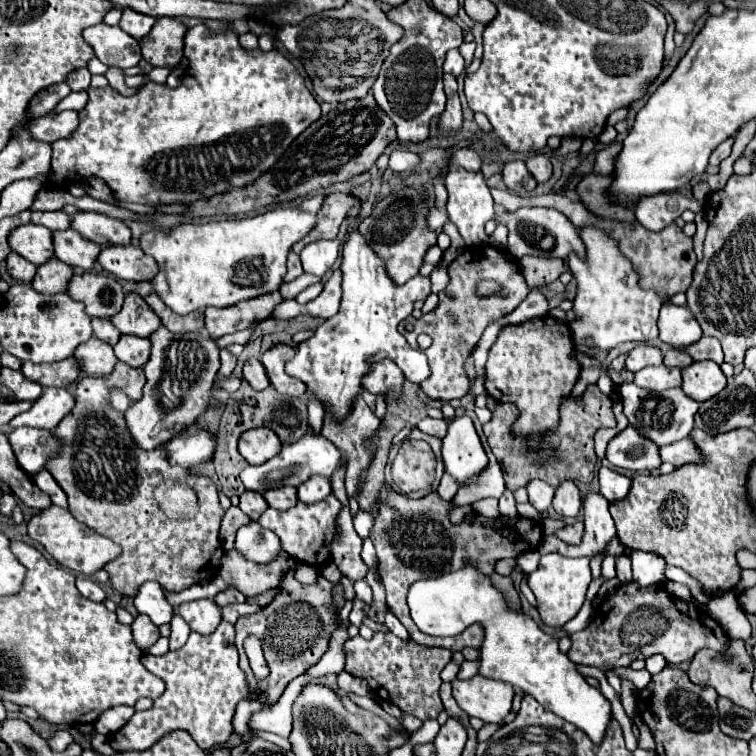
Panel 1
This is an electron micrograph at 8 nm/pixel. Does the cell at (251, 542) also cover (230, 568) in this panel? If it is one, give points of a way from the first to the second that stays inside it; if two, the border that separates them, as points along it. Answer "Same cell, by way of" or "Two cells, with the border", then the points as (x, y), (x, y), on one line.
Two cells, with the border (233, 549), (241, 553), (245, 559), (263, 565), (273, 562), (274, 558), (277, 558), (282, 550)

